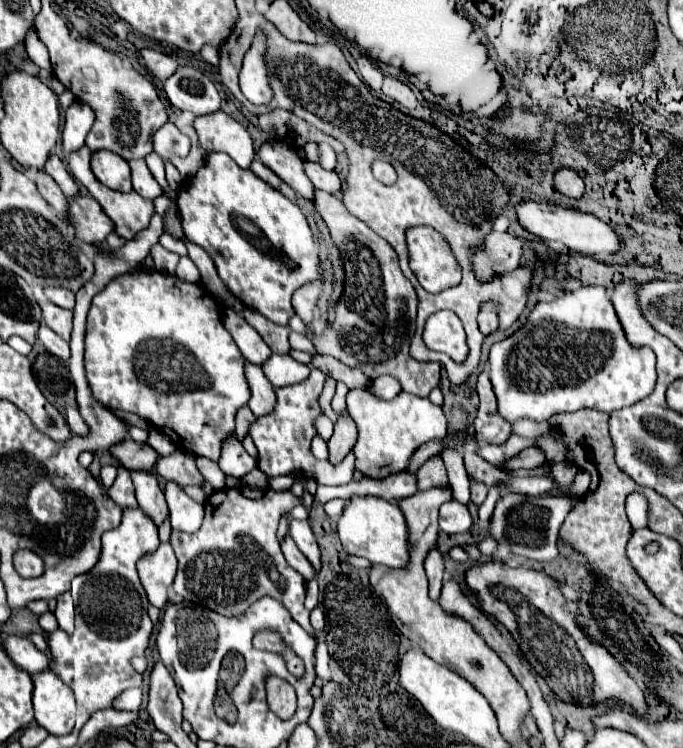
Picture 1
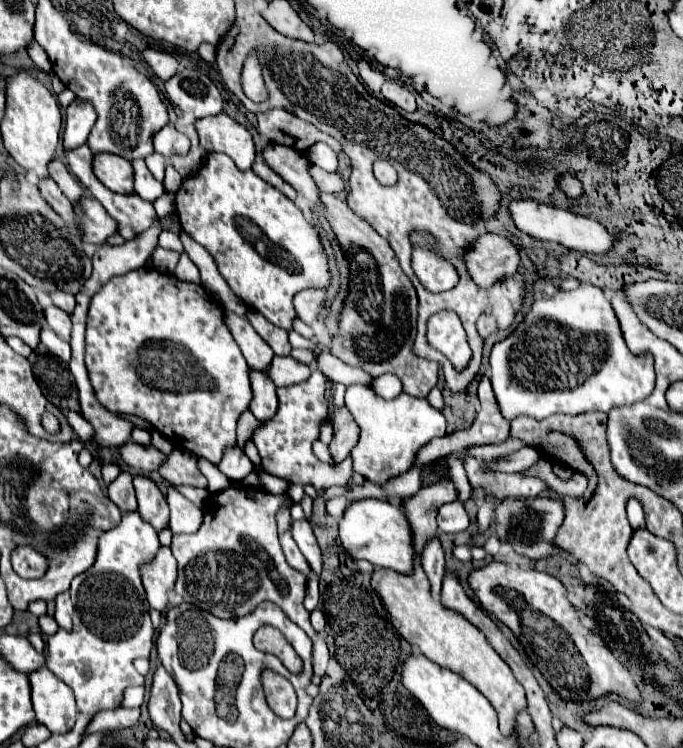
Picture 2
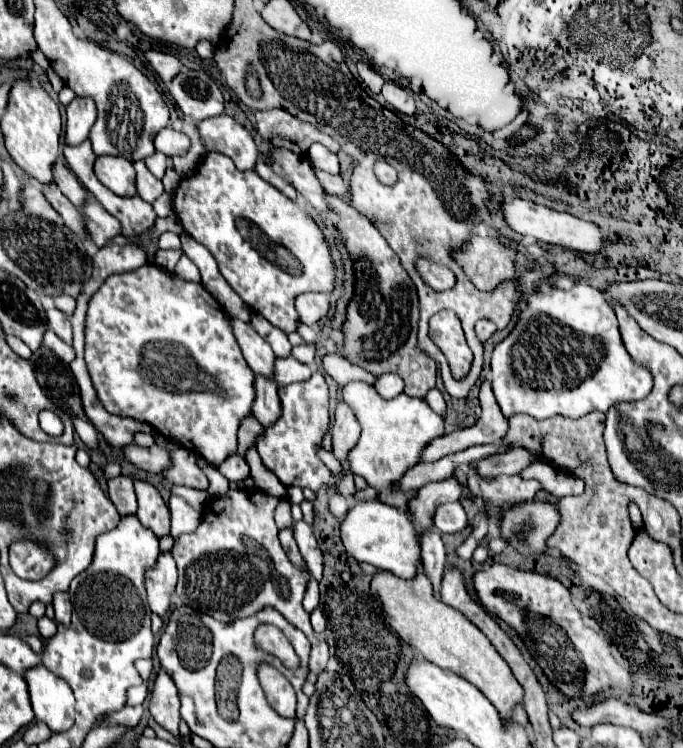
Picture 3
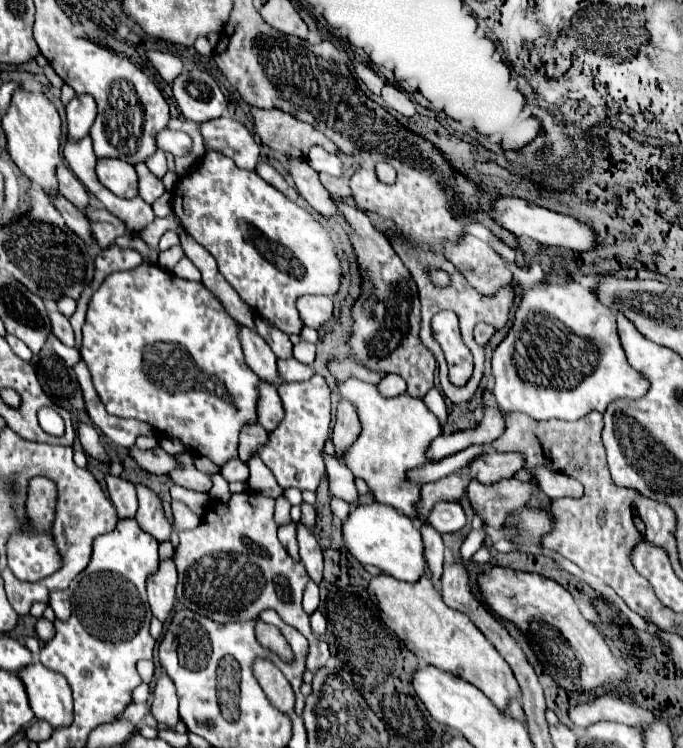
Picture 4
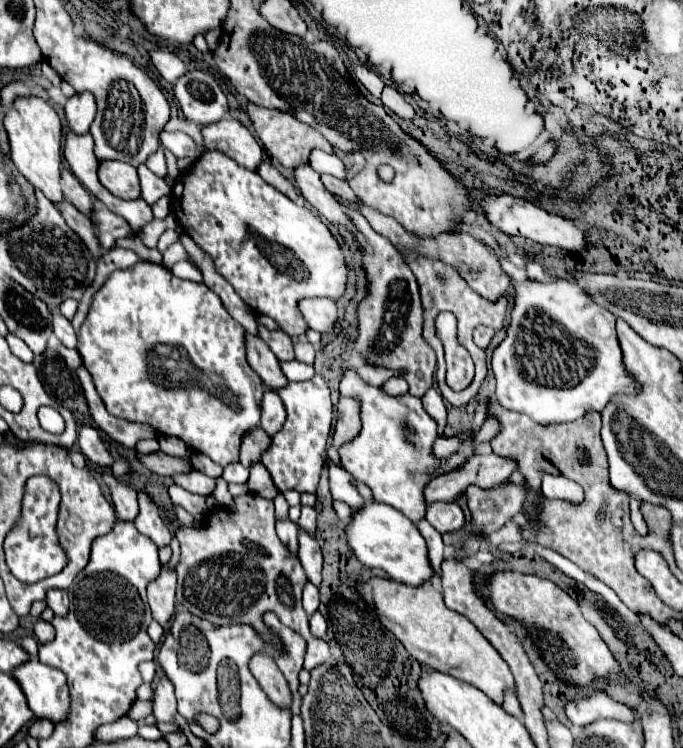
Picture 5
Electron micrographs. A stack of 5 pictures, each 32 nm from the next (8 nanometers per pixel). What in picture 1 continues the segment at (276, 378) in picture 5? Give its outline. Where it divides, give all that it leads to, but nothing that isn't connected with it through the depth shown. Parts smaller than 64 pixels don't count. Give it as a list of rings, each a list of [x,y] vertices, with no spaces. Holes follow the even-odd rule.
[[[224,310],[222,322],[228,328],[228,332],[232,334],[234,342],[238,344],[240,352],[244,354],[244,358],[248,362],[262,366],[272,356],[272,350],[266,346],[266,342],[260,338],[260,334],[234,310]]]

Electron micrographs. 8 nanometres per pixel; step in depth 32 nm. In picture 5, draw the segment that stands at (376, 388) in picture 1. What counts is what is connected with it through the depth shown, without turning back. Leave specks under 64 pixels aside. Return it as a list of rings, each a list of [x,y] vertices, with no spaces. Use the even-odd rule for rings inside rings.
[[[386,382],[386,384],[382,384],[382,390],[392,396],[408,394],[408,382]]]

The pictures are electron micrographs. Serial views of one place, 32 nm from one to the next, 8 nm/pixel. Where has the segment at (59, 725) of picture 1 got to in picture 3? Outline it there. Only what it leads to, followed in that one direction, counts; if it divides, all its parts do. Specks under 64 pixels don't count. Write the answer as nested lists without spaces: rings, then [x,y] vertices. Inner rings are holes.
[[[36,664],[32,670],[24,672],[28,682],[32,710],[36,720],[42,720],[50,726],[52,732],[68,730],[74,722],[74,694],[64,678],[52,674],[46,666]]]

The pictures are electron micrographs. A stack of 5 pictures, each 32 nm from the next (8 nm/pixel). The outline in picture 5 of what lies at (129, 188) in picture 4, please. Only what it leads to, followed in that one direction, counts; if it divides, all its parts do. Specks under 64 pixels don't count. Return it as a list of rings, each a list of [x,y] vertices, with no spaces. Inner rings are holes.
[[[100,162],[98,168],[100,182],[122,200],[138,200],[140,198],[140,182],[134,166],[126,162]]]

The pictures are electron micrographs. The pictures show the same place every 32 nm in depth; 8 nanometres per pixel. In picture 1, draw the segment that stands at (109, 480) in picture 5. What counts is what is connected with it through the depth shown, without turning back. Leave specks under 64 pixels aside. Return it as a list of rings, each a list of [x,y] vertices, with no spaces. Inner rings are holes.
[[[118,468],[118,476],[114,480],[114,484],[108,488],[108,496],[120,506],[120,508],[136,508],[136,498],[134,498],[134,486],[132,486],[132,478],[130,472],[126,468]]]

